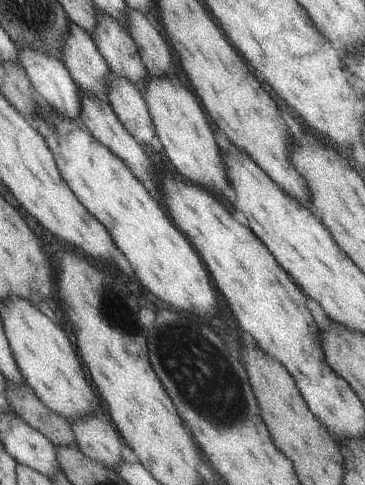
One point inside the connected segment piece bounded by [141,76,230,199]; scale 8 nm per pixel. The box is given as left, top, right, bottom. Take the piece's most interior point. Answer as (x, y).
(180, 124)

